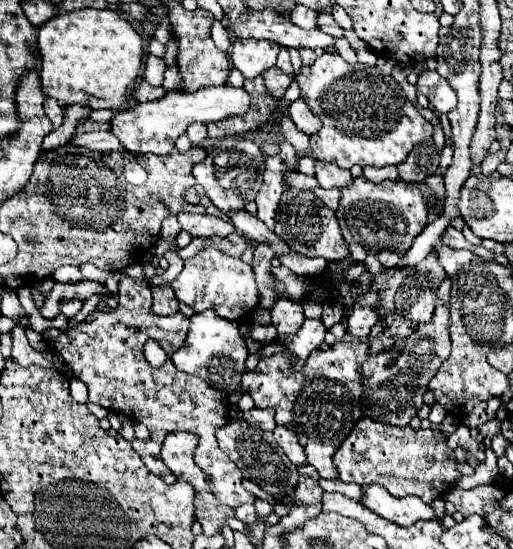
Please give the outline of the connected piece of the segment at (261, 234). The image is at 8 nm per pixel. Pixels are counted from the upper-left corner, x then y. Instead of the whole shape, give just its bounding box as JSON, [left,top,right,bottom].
[229,210,289,254]

